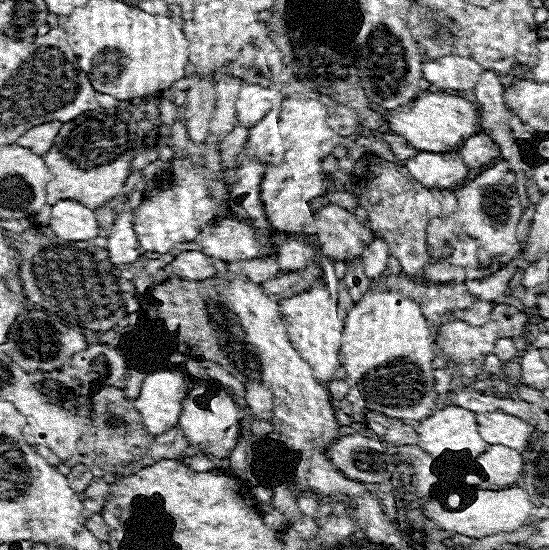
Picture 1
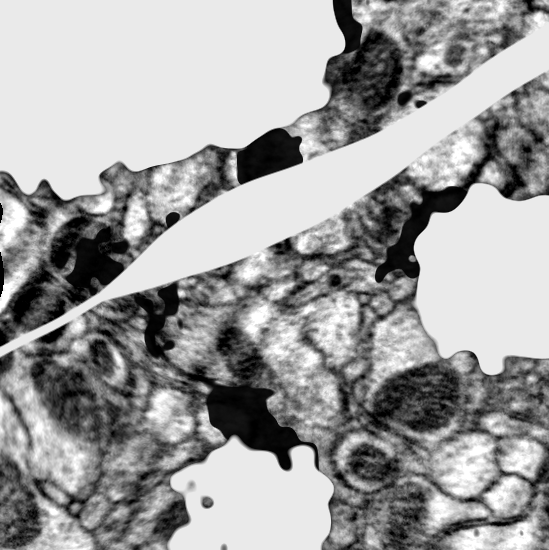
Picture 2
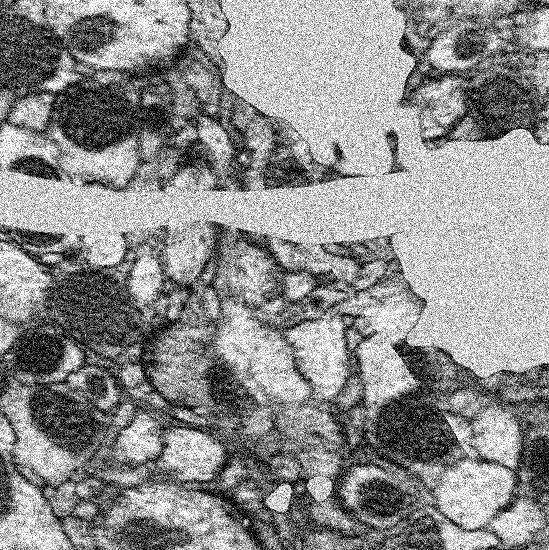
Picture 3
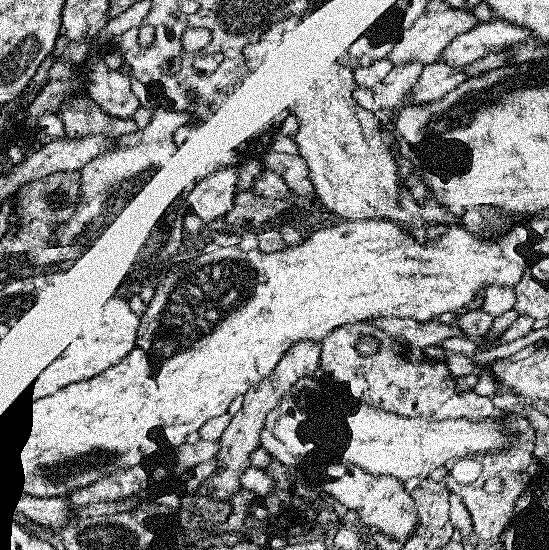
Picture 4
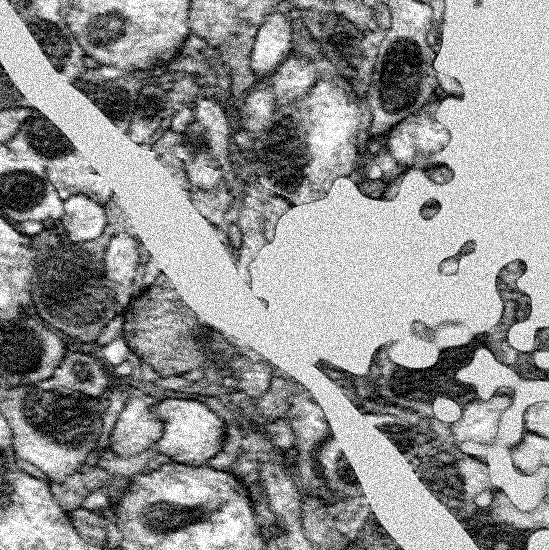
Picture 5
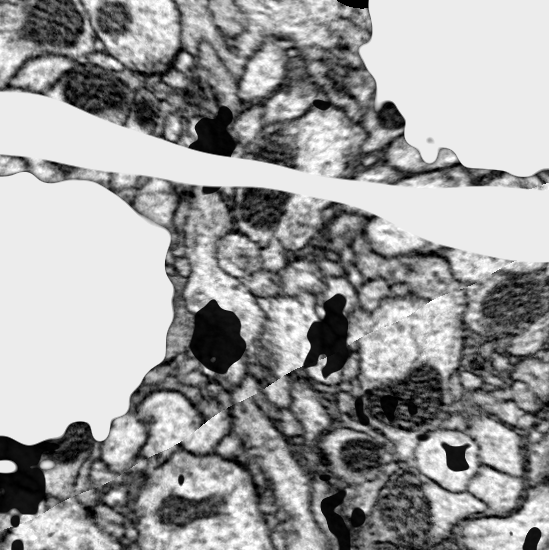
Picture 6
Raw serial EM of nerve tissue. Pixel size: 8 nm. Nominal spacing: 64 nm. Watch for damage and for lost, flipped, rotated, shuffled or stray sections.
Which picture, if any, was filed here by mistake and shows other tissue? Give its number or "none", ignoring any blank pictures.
4

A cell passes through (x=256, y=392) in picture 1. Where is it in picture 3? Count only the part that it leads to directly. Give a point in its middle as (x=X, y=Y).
(x=256, y=422)

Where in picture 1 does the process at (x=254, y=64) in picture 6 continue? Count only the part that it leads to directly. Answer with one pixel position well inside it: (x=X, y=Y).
(x=254, y=104)

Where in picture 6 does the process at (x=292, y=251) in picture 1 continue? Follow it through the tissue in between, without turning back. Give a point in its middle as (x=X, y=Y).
(x=275, y=255)

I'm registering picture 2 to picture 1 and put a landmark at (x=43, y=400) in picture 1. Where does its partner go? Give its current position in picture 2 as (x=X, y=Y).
(x=41, y=394)

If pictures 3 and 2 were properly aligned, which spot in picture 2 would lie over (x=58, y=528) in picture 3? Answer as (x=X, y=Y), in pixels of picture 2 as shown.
(x=90, y=541)

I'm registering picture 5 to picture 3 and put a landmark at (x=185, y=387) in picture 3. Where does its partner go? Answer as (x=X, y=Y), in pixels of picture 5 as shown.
(x=170, y=351)

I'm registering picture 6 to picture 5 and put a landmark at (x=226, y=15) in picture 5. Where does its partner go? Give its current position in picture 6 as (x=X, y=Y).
(x=215, y=38)

